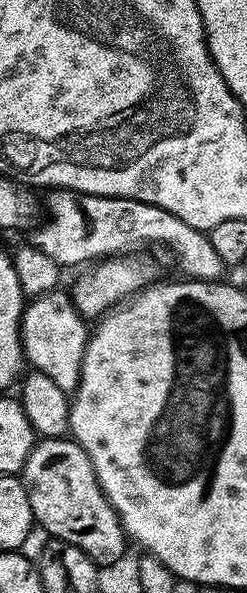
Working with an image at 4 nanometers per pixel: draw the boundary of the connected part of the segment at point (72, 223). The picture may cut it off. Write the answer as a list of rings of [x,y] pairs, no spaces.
[[[51,189],[46,192],[45,211],[52,219],[42,227],[36,226],[30,232],[30,246],[39,247],[41,253],[53,257],[61,269],[75,267],[78,263],[92,264],[100,259],[110,259],[116,255],[139,253],[151,249],[154,243],[168,247],[175,254],[184,276],[195,281],[219,281],[224,278],[225,265],[217,257],[206,233],[193,229],[173,217],[157,205],[149,205],[136,199],[105,197],[104,195],[80,195],[77,191]]]

